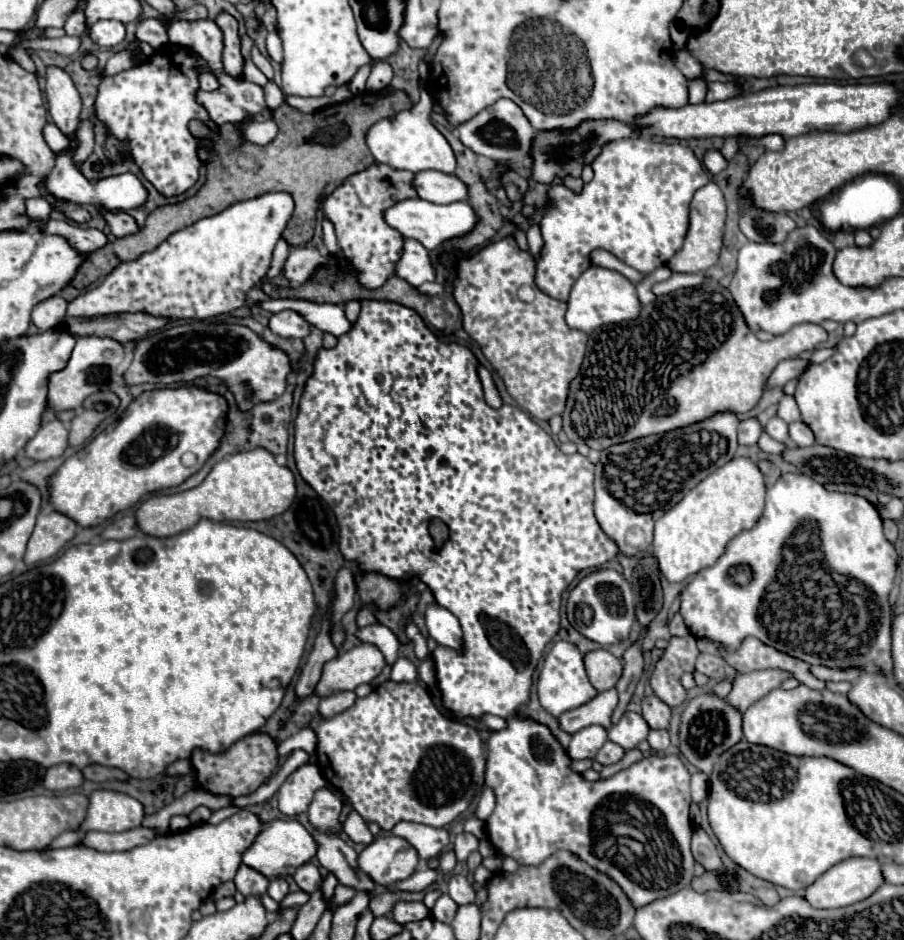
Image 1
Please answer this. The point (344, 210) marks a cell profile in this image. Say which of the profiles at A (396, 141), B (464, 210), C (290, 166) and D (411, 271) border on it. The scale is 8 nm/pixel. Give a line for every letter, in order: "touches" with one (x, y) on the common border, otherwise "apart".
A: touches (394, 168)
B: touches (388, 208)
C: touches (344, 180)
D: touches (399, 257)

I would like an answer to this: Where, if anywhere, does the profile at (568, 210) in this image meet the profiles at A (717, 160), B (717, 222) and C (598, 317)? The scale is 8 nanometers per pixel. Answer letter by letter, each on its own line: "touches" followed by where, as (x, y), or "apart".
A: touches (706, 170)
B: touches (688, 218)
C: touches (576, 280)

